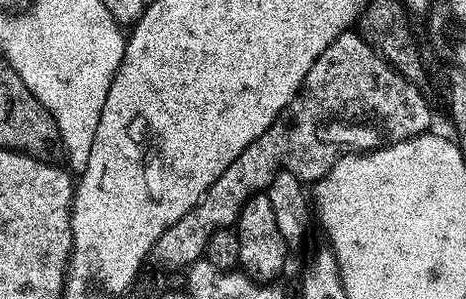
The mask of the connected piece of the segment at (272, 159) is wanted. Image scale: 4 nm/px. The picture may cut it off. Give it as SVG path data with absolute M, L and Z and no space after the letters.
M352 30L344 31L339 37L335 37L335 41L331 41L331 45L327 45L327 49L323 49L319 61L311 65L297 96L286 105L283 113L279 113L279 117L275 117L271 129L267 129L263 137L251 141L251 145L247 145L247 149L243 149L243 153L239 153L239 157L235 157L235 161L227 165L223 177L219 177L219 181L215 181L215 185L211 185L207 193L203 193L196 207L183 213L183 217L179 217L179 221L175 221L175 225L171 225L171 229L167 229L163 237L155 241L151 263L165 271L192 267L204 256L211 233L221 227L232 228L237 222L241 206L251 196L264 192L273 180L274 173L280 170L290 171L305 185L316 184L317 180L322 179L329 172L329 151L332 151L332 144L356 144L364 146L370 152L378 147L388 147L391 143L402 143L404 139L426 134L430 130L429 122L433 115L429 112L429 103L421 90L418 84L406 79L382 55L377 54L373 44L363 41Z

